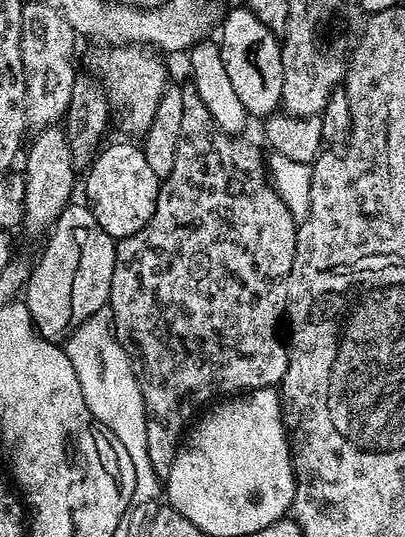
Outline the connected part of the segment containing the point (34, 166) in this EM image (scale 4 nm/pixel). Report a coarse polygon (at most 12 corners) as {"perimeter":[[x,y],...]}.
{"perimeter":[[61,126],[25,152],[25,230],[53,228],[74,166]]}

